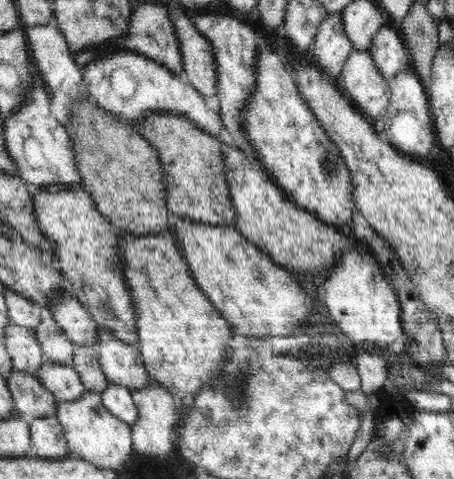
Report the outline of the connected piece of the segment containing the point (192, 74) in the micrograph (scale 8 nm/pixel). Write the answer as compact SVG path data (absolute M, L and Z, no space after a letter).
M168 10L182 49L183 77L201 95L218 95L218 73L212 44L182 10Z

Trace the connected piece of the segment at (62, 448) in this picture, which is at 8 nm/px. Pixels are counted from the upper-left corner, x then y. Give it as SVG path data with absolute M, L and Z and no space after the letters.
M56 415L30 420L30 438L33 453L39 458L68 457L68 445L62 425Z

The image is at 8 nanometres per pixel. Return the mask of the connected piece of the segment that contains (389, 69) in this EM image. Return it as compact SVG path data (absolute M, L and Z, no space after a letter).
M391 23L380 27L369 51L378 70L387 81L399 72L411 68L409 54L400 36L400 31Z

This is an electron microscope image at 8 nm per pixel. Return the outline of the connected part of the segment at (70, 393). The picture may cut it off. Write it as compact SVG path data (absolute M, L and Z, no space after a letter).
M46 360L37 372L37 380L60 401L76 400L86 390L73 366L68 367Z

